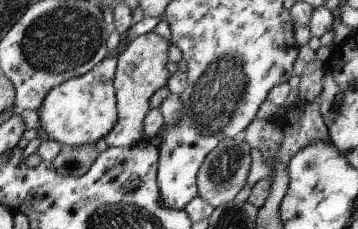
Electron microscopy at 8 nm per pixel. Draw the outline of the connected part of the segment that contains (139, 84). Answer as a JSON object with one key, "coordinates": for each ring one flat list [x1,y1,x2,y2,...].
{"coordinates":[[149,31,133,38,119,53,112,82,115,90,117,122,109,130,109,134,104,136,105,144,108,147,129,148,146,139,143,134,143,118,149,110,149,98,157,88,165,86,165,82,170,76,165,68,169,45,168,40]]}

